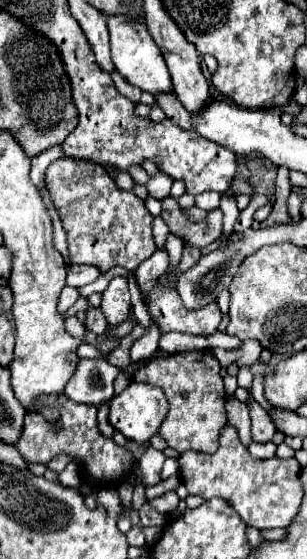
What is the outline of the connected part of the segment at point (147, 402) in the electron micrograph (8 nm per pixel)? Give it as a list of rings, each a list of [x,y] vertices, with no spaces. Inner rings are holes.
[[[131,381],[129,387],[111,399],[111,411],[109,411],[109,423],[121,431],[127,439],[133,439],[137,443],[147,443],[161,427],[165,415],[169,411],[169,401],[159,387],[151,387],[147,383],[135,383]]]

